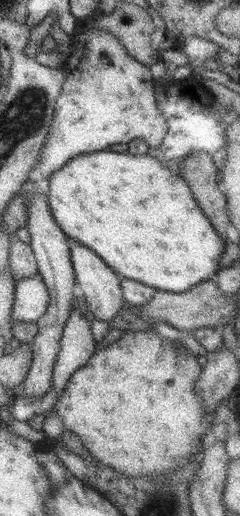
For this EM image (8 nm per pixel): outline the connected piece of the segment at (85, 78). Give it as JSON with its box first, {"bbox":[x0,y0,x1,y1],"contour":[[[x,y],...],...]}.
{"bbox":[34,25,167,178],"contour":[[[91,25],[81,33],[72,35],[70,51],[62,68],[65,79],[54,102],[54,115],[34,165],[40,170],[42,178],[48,178],[52,172],[60,170],[73,156],[101,151],[110,145],[128,144],[135,138],[144,141],[150,147],[160,146],[167,126],[154,100],[153,76],[149,67],[134,60],[113,34]]]}

